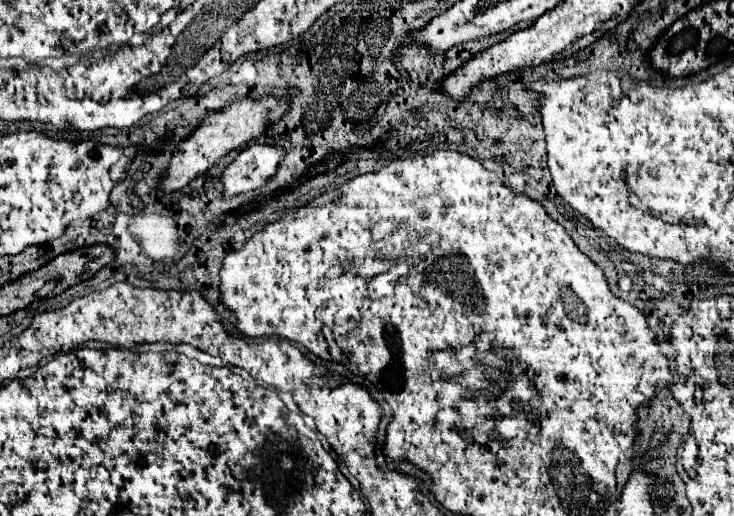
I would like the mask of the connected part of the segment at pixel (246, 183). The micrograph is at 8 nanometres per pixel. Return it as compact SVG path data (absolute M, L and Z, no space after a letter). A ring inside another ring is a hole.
M255 143L245 147L221 173L223 197L233 197L263 187L277 173L283 157L285 151L275 145Z

